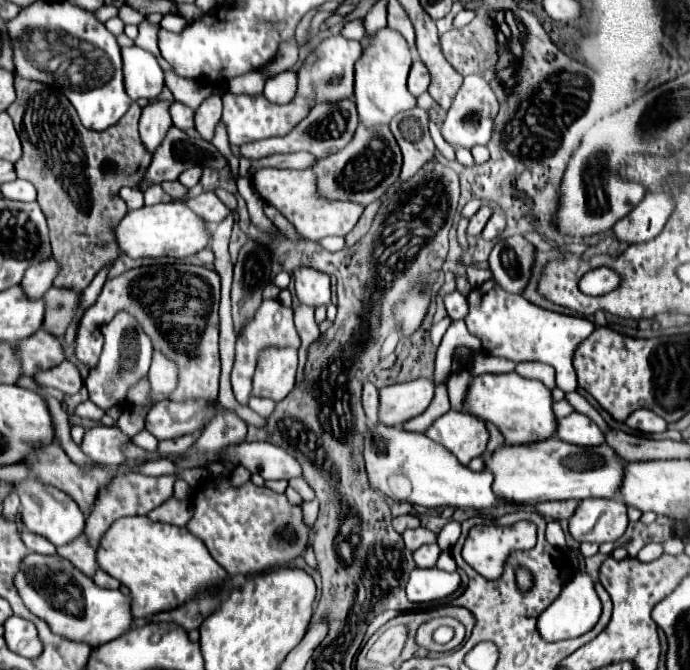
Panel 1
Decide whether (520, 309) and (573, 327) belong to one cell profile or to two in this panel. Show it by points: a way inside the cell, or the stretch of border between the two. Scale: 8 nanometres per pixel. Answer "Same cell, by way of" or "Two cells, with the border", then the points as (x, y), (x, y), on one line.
Same cell, by way of (557, 331)

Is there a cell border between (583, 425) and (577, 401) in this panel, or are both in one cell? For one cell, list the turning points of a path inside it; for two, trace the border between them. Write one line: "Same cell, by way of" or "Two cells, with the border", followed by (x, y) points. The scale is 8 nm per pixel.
Two cells, with the border (574, 411), (581, 411), (581, 414), (586, 414), (587, 416), (590, 416), (600, 426), (600, 429), (604, 433), (606, 433)

